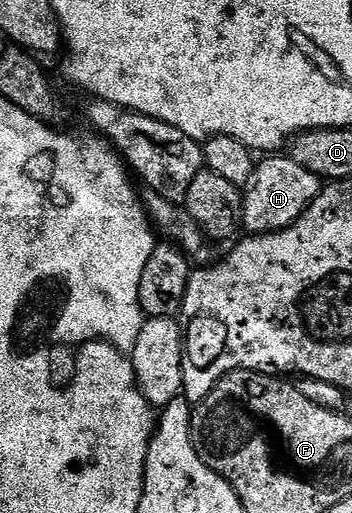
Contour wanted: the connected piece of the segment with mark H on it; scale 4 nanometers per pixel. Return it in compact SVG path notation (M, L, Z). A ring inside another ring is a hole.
M269 154L262 160L265 161L254 167L253 177L244 189L241 202L241 224L249 227L248 231L253 234L290 228L309 209L323 187L321 177L303 170L303 166L299 166L299 162L292 160L288 154Z

